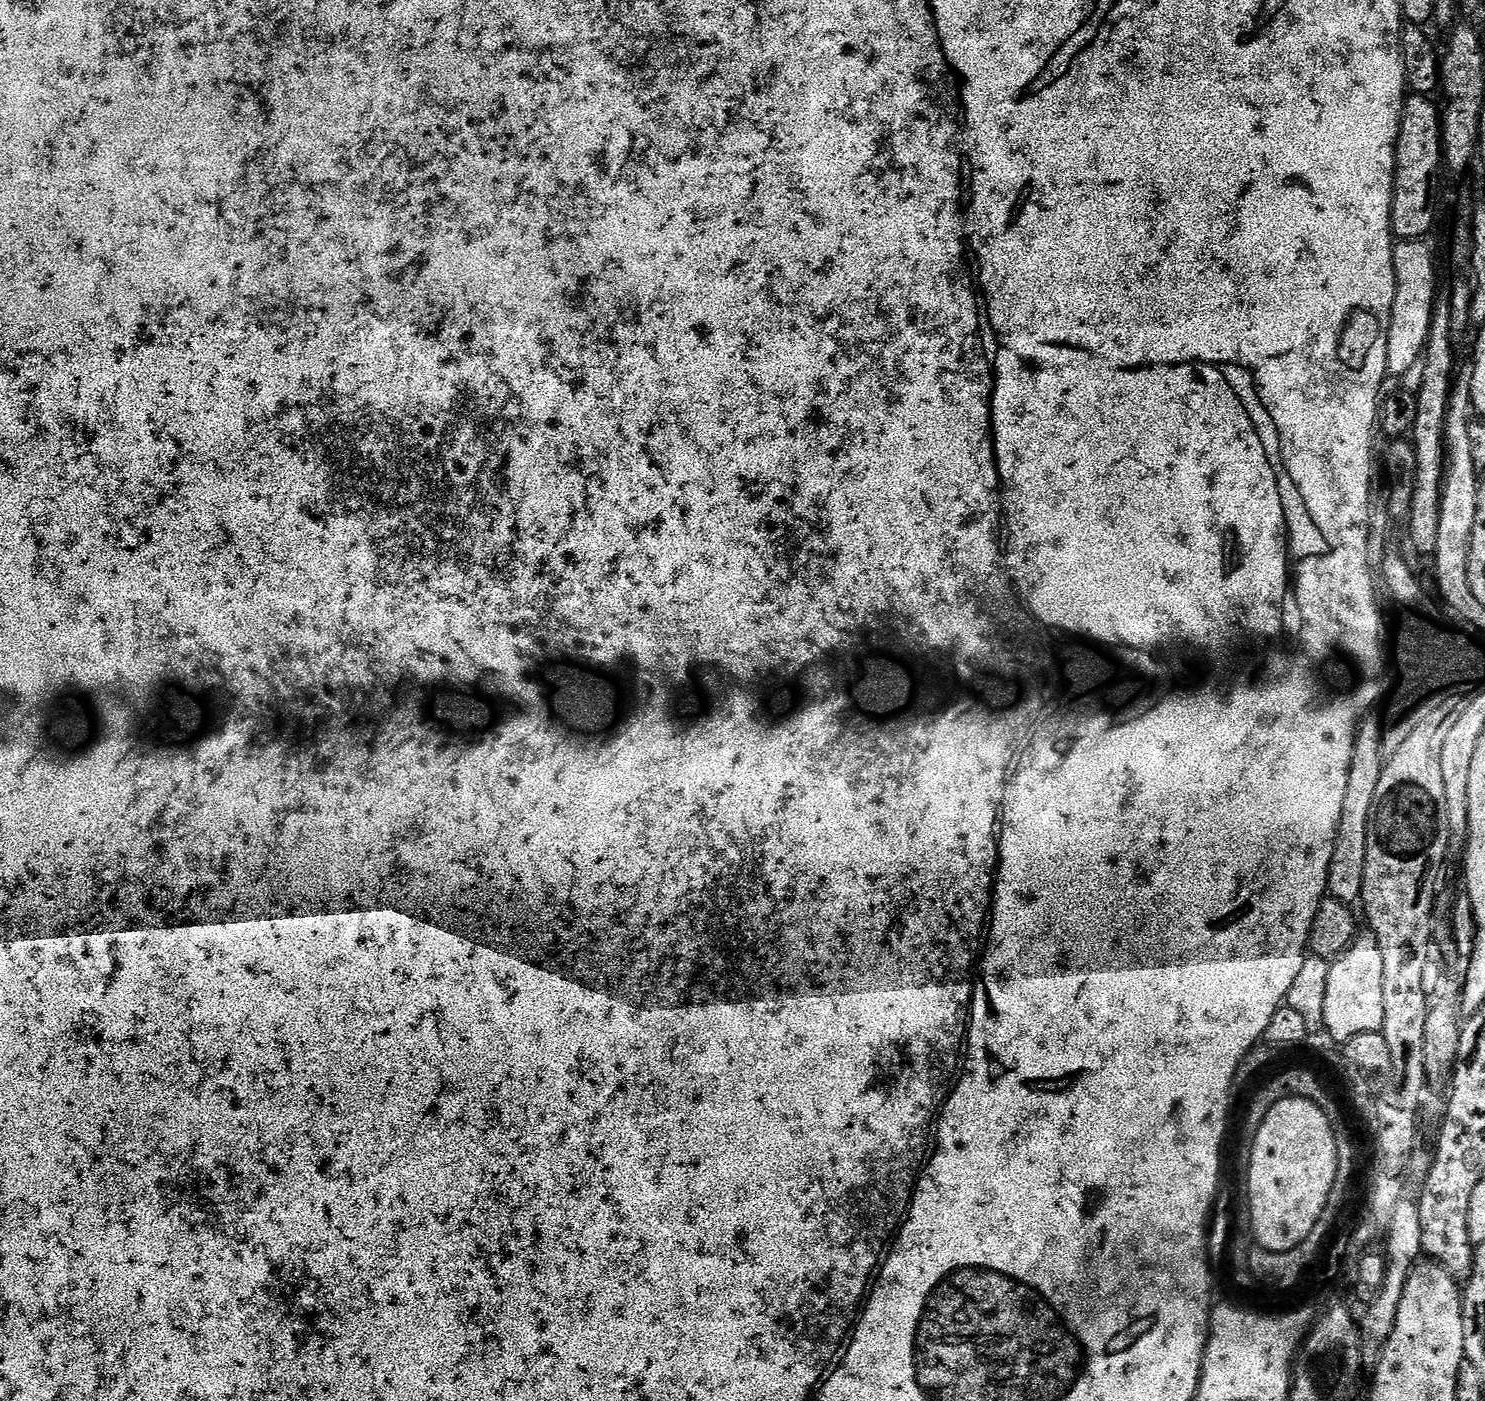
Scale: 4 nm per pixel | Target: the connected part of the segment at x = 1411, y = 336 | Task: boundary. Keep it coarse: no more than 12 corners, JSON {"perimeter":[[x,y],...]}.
{"perimeter":[[1427,239],[1392,249],[1388,376],[1421,363],[1436,262]]}

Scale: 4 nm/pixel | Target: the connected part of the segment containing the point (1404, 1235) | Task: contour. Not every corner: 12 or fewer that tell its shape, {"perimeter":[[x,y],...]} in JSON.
{"perimeter":[[1405,1198],[1386,1225],[1385,1280],[1359,1317],[1363,1363],[1375,1365],[1422,1256],[1420,1209]]}

